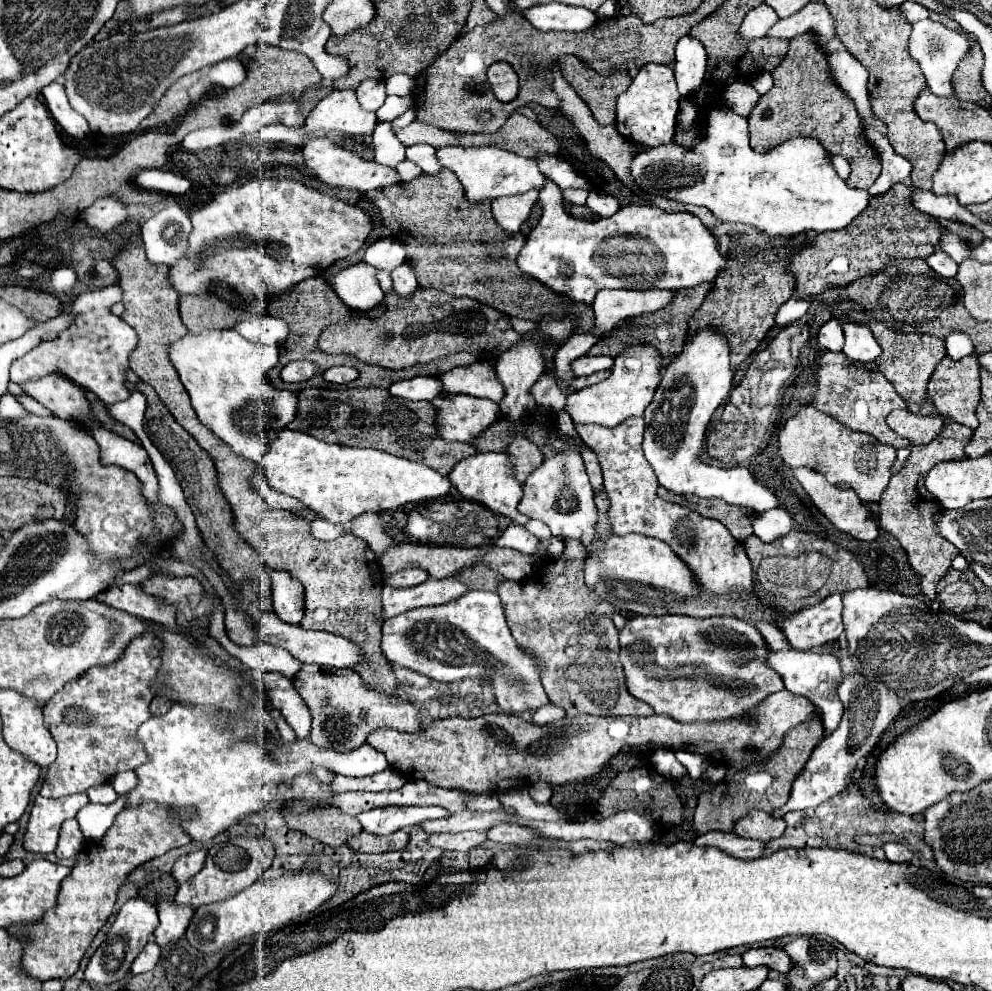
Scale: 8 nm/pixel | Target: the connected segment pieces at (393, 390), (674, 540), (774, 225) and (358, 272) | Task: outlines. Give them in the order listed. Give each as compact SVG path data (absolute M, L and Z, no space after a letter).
M414 377L408 381L398 381L388 387L388 393L408 401L432 401L442 391L442 385L436 377Z
M630 417L614 429L600 425L580 425L578 433L600 461L604 489L610 501L608 521L614 535L644 533L668 543L672 551L678 553L678 557L690 567L696 583L714 595L726 595L730 599L752 595L752 565L744 545L736 541L720 521L702 517L696 511L658 497L656 475L642 453L642 417Z
M728 107L712 109L708 113L706 137L694 147L668 143L640 151L632 159L632 179L650 195L660 195L690 205L708 207L720 221L746 223L768 237L792 237L802 231L834 231L846 227L862 209L866 209L870 195L864 189L852 189L838 177L824 147L814 137L796 137L778 145L767 154L752 151L748 143L748 121Z
M366 263L324 275L324 281L354 311L370 311L384 299L384 291L376 281L376 269Z

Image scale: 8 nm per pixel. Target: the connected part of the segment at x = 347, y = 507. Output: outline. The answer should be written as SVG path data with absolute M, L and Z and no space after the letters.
M290 429L278 435L262 465L268 471L272 489L288 493L318 517L340 525L348 525L362 513L382 513L408 503L436 501L450 495L452 489L448 477L428 465L406 461L378 449L330 445L308 433Z

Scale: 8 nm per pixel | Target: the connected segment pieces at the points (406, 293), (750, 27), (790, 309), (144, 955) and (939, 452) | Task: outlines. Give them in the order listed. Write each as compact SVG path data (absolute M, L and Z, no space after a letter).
M400 265L398 269L392 271L392 293L404 299L410 299L414 295L414 291L418 289L418 279L412 271L410 265Z
M758 5L754 7L742 21L740 25L740 37L746 39L746 41L754 41L754 39L760 39L766 35L766 31L778 21L778 15L772 7L768 5Z
M792 297L790 301L786 301L786 303L778 309L778 313L776 313L776 323L778 323L780 327L784 327L784 325L800 319L802 315L806 314L807 310L808 301L802 301L802 299Z
M150 939L150 943L144 947L144 951L138 955L138 959L132 963L132 973L138 975L138 973L152 971L156 967L158 959L160 959L160 947Z
M942 417L942 421L944 421L942 433L930 445L912 447L912 453L910 453L908 461L904 463L902 471L890 479L890 485L880 499L880 527L886 529L888 533L892 533L900 541L902 549L908 555L910 567L916 571L916 575L920 575L920 589L922 589L924 597L928 597L928 599L934 599L938 581L946 575L952 559L956 555L960 555L960 551L954 549L954 545L938 533L934 515L938 511L942 511L942 505L934 499L934 495L930 495L930 491L924 489L924 477L926 477L926 471L930 471L930 467L934 467L942 461L966 459L964 447L972 435L970 427L960 425L954 419Z

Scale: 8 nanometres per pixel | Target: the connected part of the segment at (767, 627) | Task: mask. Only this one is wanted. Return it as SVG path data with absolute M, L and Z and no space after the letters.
M754 621L754 625L756 625L756 629L760 631L760 635L766 639L766 643L768 643L774 651L788 651L788 649L792 649L790 643L786 641L786 637L784 637L774 625L764 623L764 621Z

